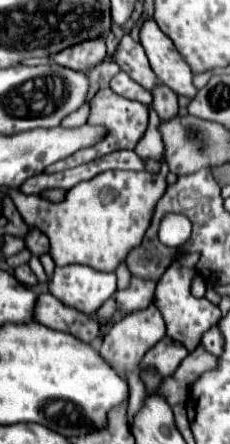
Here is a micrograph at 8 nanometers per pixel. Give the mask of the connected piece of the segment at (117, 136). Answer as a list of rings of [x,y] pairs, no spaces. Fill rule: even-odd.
[[[100,89],[94,99],[92,99],[92,109],[90,109],[90,117],[88,117],[88,123],[90,125],[104,125],[108,129],[108,135],[106,139],[100,143],[100,145],[94,145],[94,147],[88,147],[88,149],[82,149],[54,165],[50,165],[46,169],[46,173],[56,173],[56,171],[64,171],[68,167],[78,167],[82,163],[90,163],[98,157],[104,157],[112,151],[120,151],[120,149],[134,149],[136,143],[142,139],[142,135],[146,133],[146,127],[148,127],[148,107],[138,103],[138,101],[132,101],[132,99],[124,99],[120,95],[116,95],[112,89]]]

